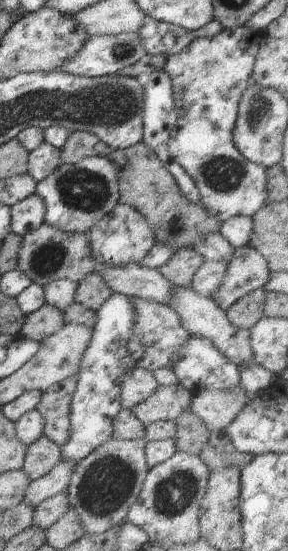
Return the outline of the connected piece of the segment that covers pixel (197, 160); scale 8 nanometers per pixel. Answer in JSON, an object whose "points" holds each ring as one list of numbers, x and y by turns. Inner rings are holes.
{"points":[[246,26,225,28,211,38,198,38,180,53,166,59,164,71,169,75,174,92,174,103,178,112,175,130,170,133,168,150,171,159,187,171,199,189,199,205,212,213,220,222,233,216,255,215,267,204,267,168,247,161,233,143,238,108,243,93,250,87,257,51,264,37,261,32,249,30]]}

